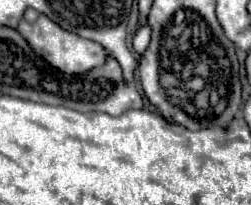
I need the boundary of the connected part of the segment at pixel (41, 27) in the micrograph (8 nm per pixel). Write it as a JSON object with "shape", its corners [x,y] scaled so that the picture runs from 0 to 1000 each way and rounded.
{"shape":[[[155,78],[139,107],[108,107],[108,98],[84,98],[76,127],[68,127],[68,156],[116,205],[116,224],[171,283],[187,293],[211,332],[259,351],[259,361],[339,361],[402,312],[418,312],[418,283],[426,283],[426,254],[402,215],[371,205],[371,195],[339,195],[307,166],[283,166],[267,146],[251,146],[243,127],[227,127],[219,107],[203,107],[187,78]]]}

